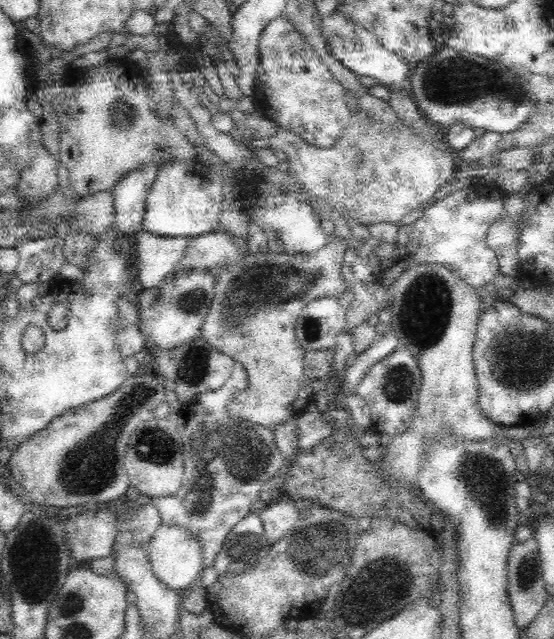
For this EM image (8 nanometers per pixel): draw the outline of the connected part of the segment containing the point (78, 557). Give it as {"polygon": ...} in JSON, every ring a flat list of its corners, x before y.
{"polygon":[[86,510,66,520,66,546,75,565,87,565,96,558,107,557,118,532,119,514,112,510]]}

